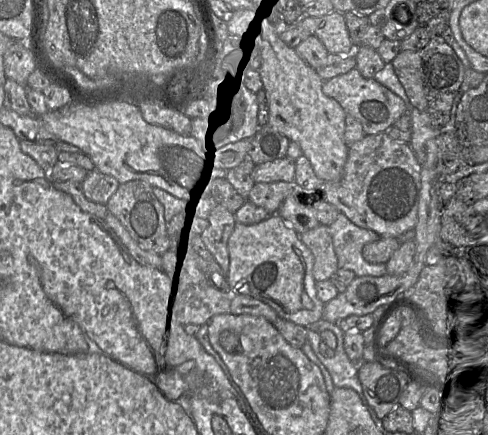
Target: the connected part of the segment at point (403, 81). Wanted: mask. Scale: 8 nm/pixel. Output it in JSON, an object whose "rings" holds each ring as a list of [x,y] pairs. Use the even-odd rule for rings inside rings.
{"rings":[[[442,35],[435,36],[418,51],[400,51],[391,62],[410,106],[417,110],[432,128],[445,126],[451,115],[454,99],[459,93],[466,69]]]}

